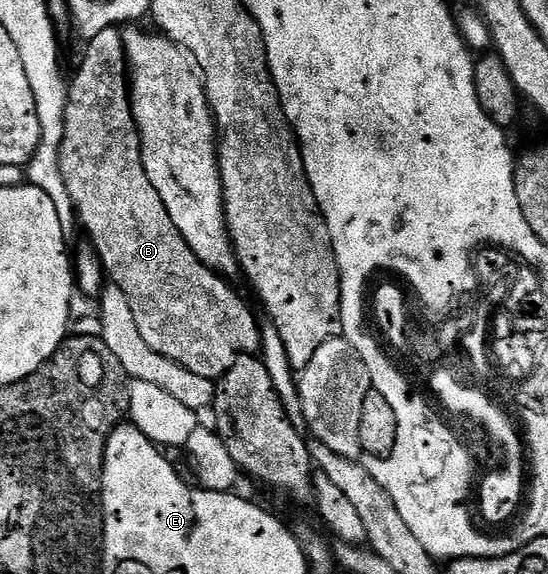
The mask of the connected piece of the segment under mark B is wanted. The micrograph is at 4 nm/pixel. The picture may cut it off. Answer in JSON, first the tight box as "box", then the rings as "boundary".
{"box":[59,26,260,381],"boundary":[[[116,26],[105,28],[91,37],[87,44],[81,65],[69,81],[63,142],[59,147],[60,171],[72,197],[78,224],[82,231],[87,232],[90,248],[98,255],[110,284],[125,291],[125,299],[129,299],[141,339],[145,339],[157,355],[165,355],[165,359],[181,363],[181,367],[193,371],[193,375],[205,375],[205,379],[215,381],[233,367],[237,358],[260,352],[260,322],[255,322],[254,311],[231,286],[232,282],[202,265],[197,255],[193,255],[189,243],[185,243],[177,227],[173,227],[173,219],[169,219],[169,211],[165,211],[161,195],[157,195],[153,183],[149,183],[149,175],[145,175],[145,163],[141,159],[143,145],[131,114],[122,32]]]}

